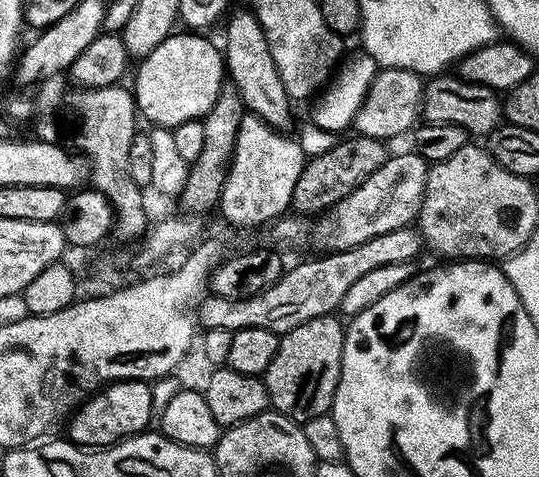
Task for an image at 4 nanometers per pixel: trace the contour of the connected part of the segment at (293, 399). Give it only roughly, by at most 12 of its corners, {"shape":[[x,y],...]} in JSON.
{"shape":[[335,313],[281,337],[262,376],[275,413],[331,411],[346,329]]}

